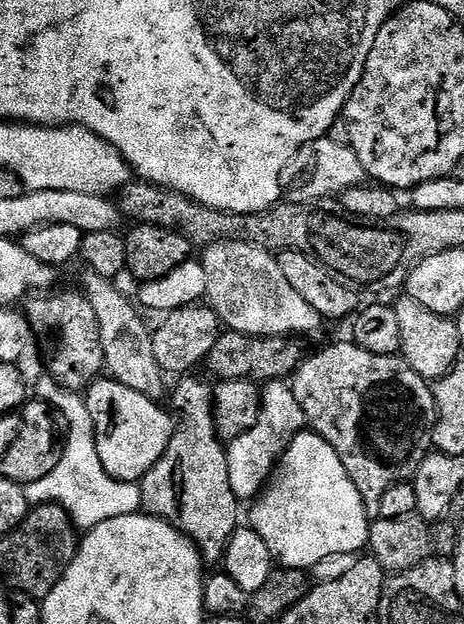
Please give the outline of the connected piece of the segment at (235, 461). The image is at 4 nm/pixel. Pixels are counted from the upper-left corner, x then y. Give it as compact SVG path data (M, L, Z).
M267 382L261 388L261 393L260 417L256 425L252 425L248 433L228 443L228 481L232 485L232 493L236 493L239 501L253 501L262 494L288 445L308 427L304 409L300 409L300 401L296 401L296 393L289 382Z

